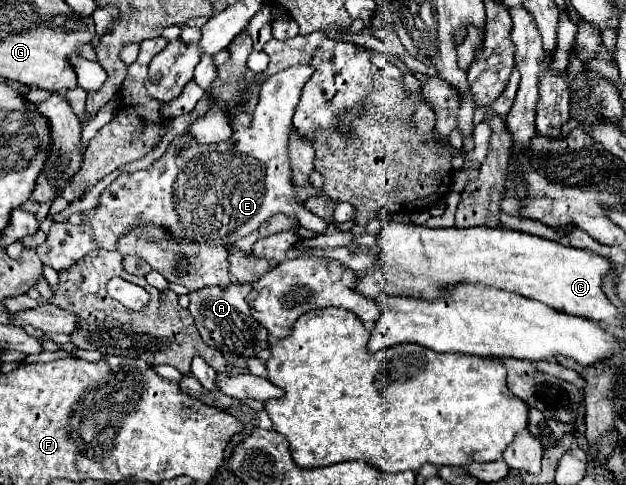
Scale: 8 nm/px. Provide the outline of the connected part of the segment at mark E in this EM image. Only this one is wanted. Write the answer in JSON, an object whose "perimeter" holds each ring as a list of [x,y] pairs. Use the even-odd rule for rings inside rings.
{"perimeter":[[[299,65],[267,77],[259,91],[251,127],[235,131],[231,139],[213,145],[191,143],[179,155],[175,147],[169,145],[167,153],[151,167],[135,173],[121,173],[99,195],[99,203],[91,211],[85,211],[83,223],[51,225],[45,243],[37,247],[39,259],[55,271],[67,269],[91,249],[113,249],[119,235],[143,227],[145,223],[165,225],[177,239],[233,245],[275,213],[285,213],[297,217],[305,229],[323,235],[327,223],[295,199],[287,159],[291,119],[313,71],[313,67]]]}

